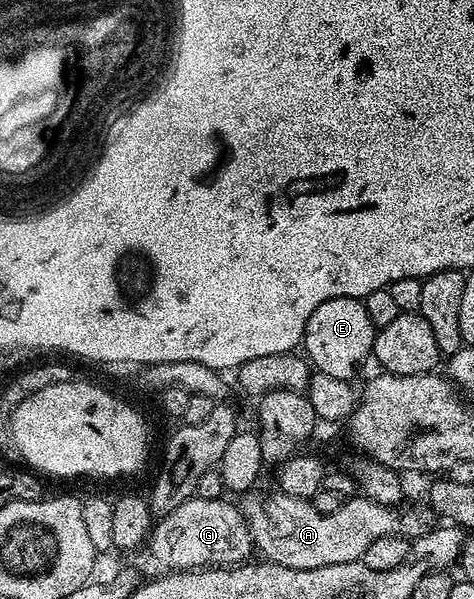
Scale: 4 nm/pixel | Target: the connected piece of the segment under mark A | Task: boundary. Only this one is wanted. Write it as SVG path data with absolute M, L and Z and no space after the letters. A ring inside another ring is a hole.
M252 493L248 499L242 503L244 519L248 523L248 528L252 534L252 545L257 552L260 551L265 560L270 563L277 563L290 569L318 569L322 565L342 565L343 563L355 563L363 560L366 549L378 537L387 535L403 535L405 539L411 541L417 539L419 535L425 535L427 531L437 526L438 516L431 507L421 505L421 507L408 507L405 511L393 509L382 505L373 499L363 497L348 497L335 513L318 513L314 509L312 502L298 497L290 497L283 493L276 495L256 495Z

